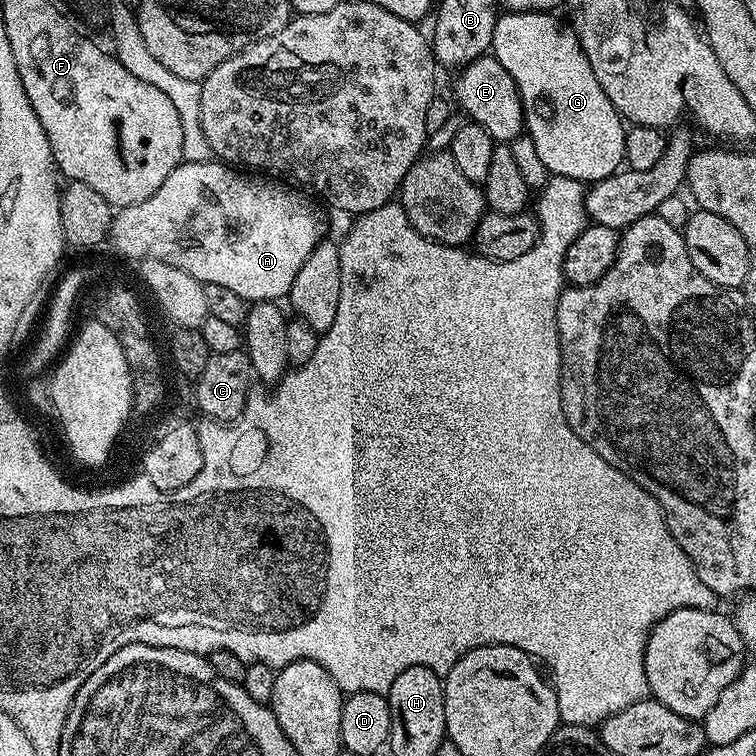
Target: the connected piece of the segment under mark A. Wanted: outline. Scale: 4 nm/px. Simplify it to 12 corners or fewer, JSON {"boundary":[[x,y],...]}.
{"boundary":[[182,162],[113,215],[121,257],[280,302],[322,243],[300,191]]}

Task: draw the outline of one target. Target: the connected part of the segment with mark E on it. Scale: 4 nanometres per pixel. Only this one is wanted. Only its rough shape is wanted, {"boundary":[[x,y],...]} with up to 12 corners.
{"boundary":[[491,54],[459,69],[456,100],[497,142],[525,131],[524,103]]}

